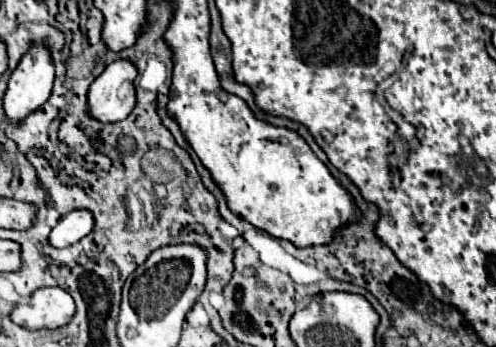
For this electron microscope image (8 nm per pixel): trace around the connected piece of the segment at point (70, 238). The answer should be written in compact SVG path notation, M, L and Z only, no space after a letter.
M73 210L63 216L49 234L49 244L55 248L65 248L81 238L85 238L93 228L93 214L89 210Z

